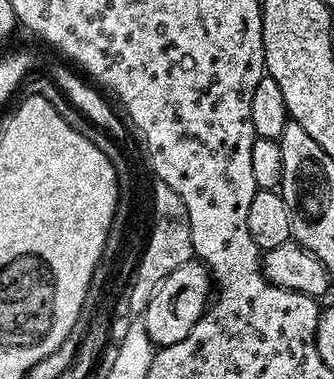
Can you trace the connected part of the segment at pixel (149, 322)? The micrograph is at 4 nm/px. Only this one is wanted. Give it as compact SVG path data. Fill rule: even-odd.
M191 260L180 264L180 268L168 272L164 280L156 288L152 300L148 300L148 308L140 315L140 320L148 332L151 342L155 347L180 344L188 332L200 320L200 316L206 311L212 301L212 279L210 272L203 262Z

